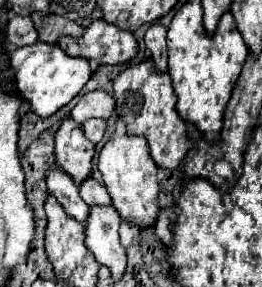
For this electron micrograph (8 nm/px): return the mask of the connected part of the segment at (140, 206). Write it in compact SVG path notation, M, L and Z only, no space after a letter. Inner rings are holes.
M113 133L111 139L99 151L97 163L105 187L113 199L113 207L121 219L133 219L139 227L147 227L157 219L159 213L159 183L157 183L157 165L149 155L149 145L143 135L119 135Z

